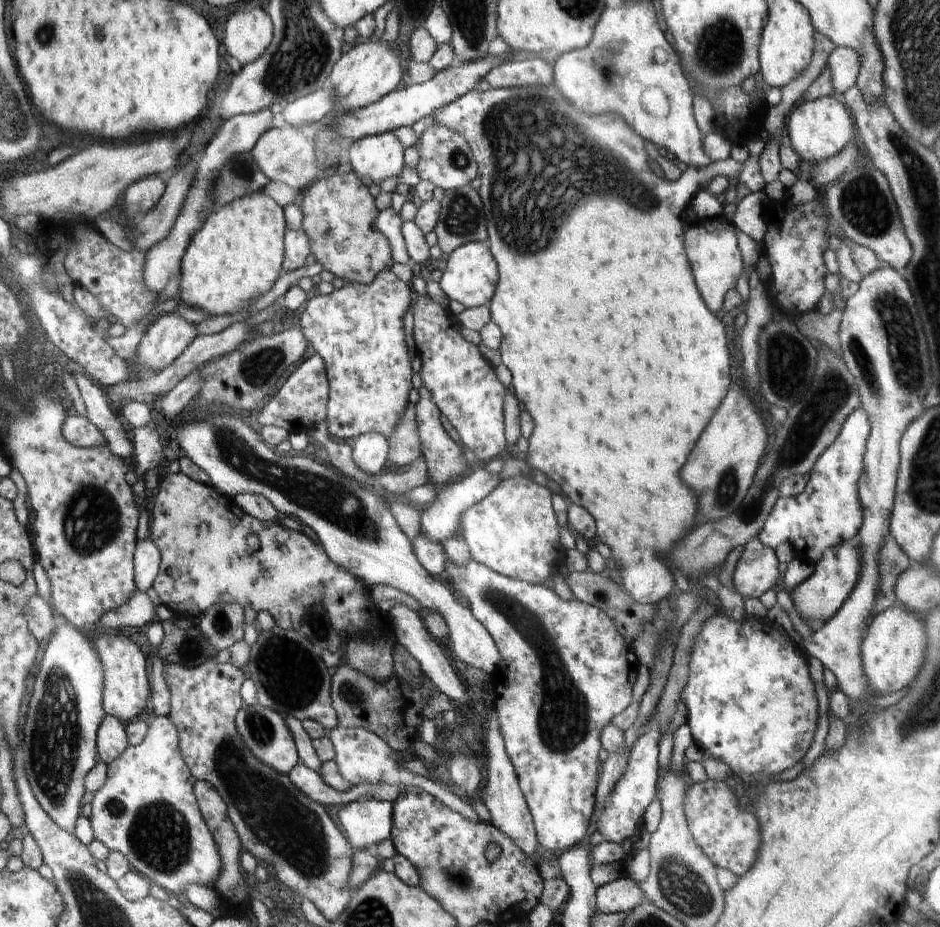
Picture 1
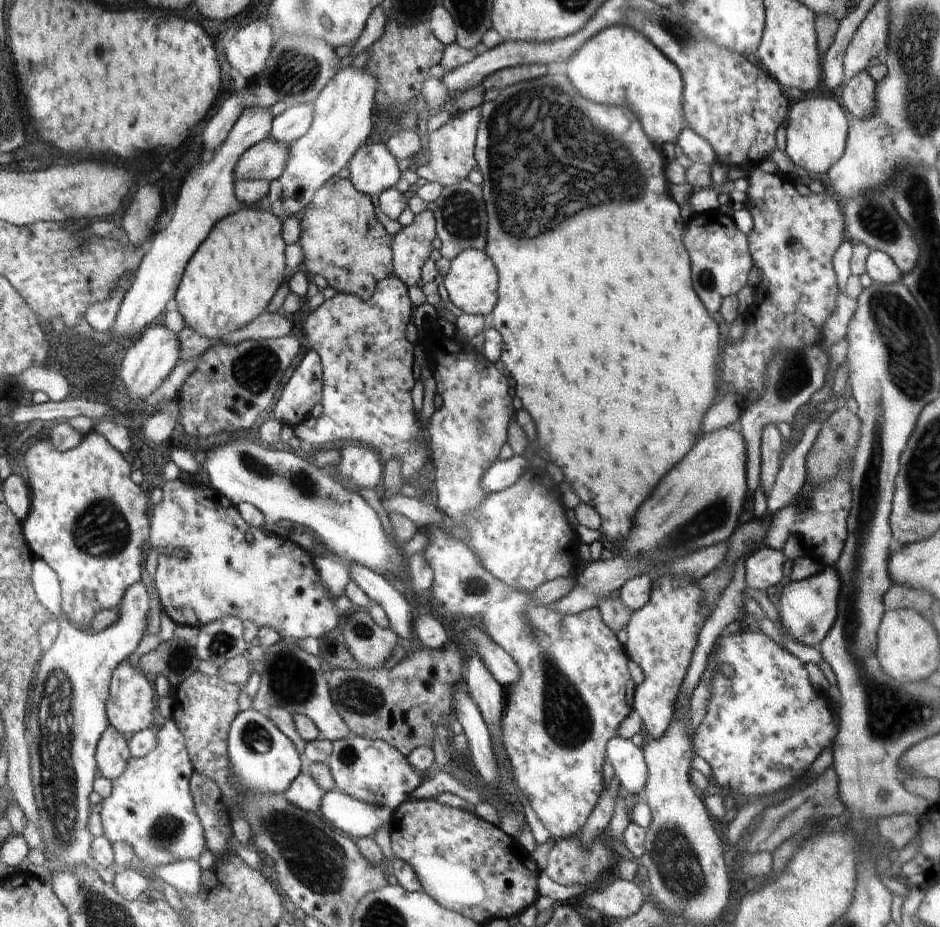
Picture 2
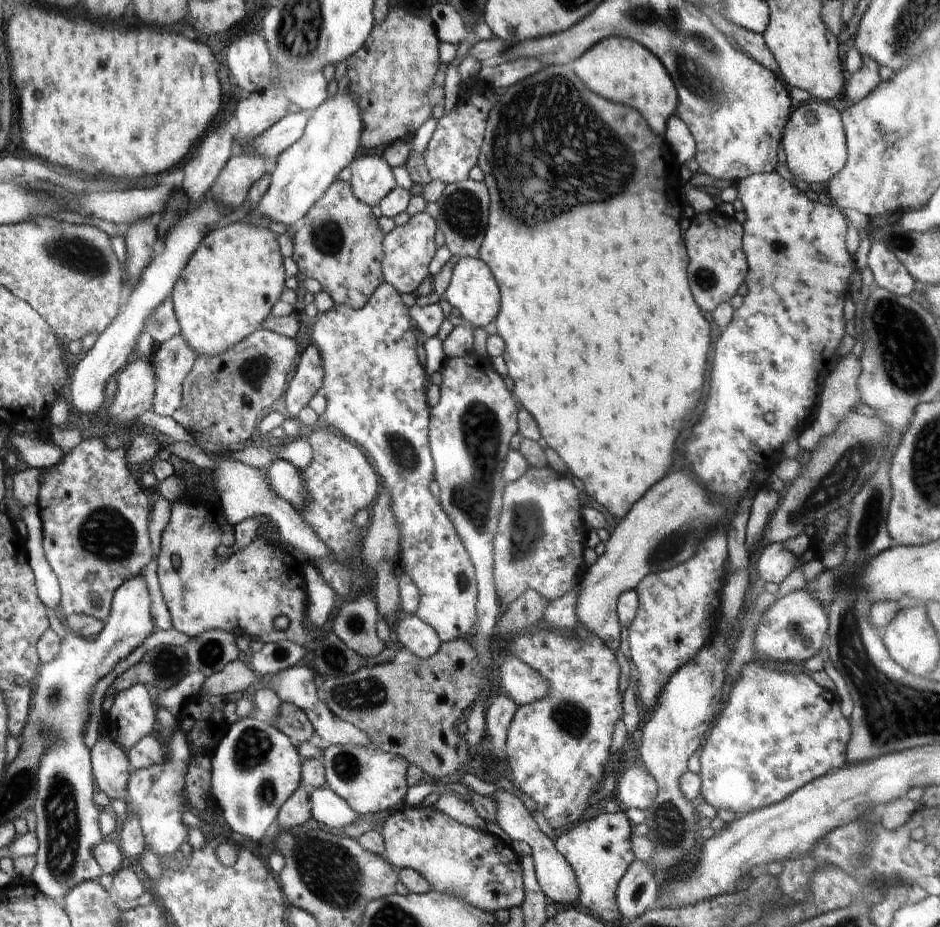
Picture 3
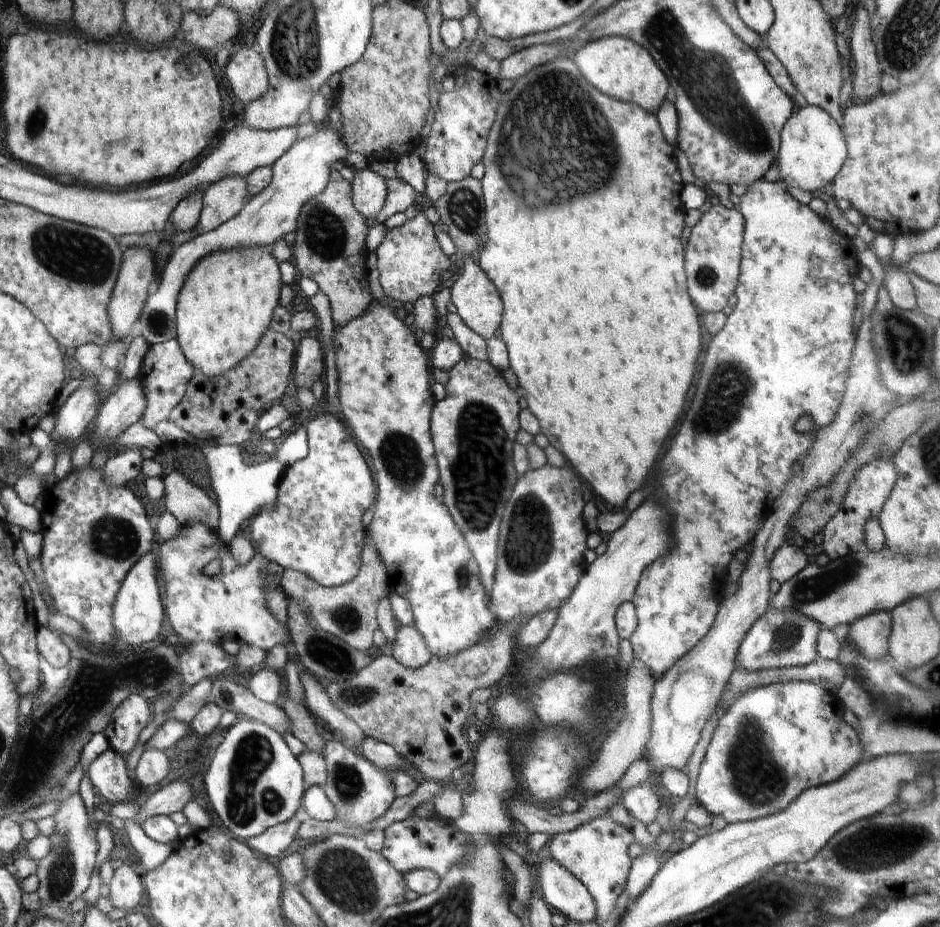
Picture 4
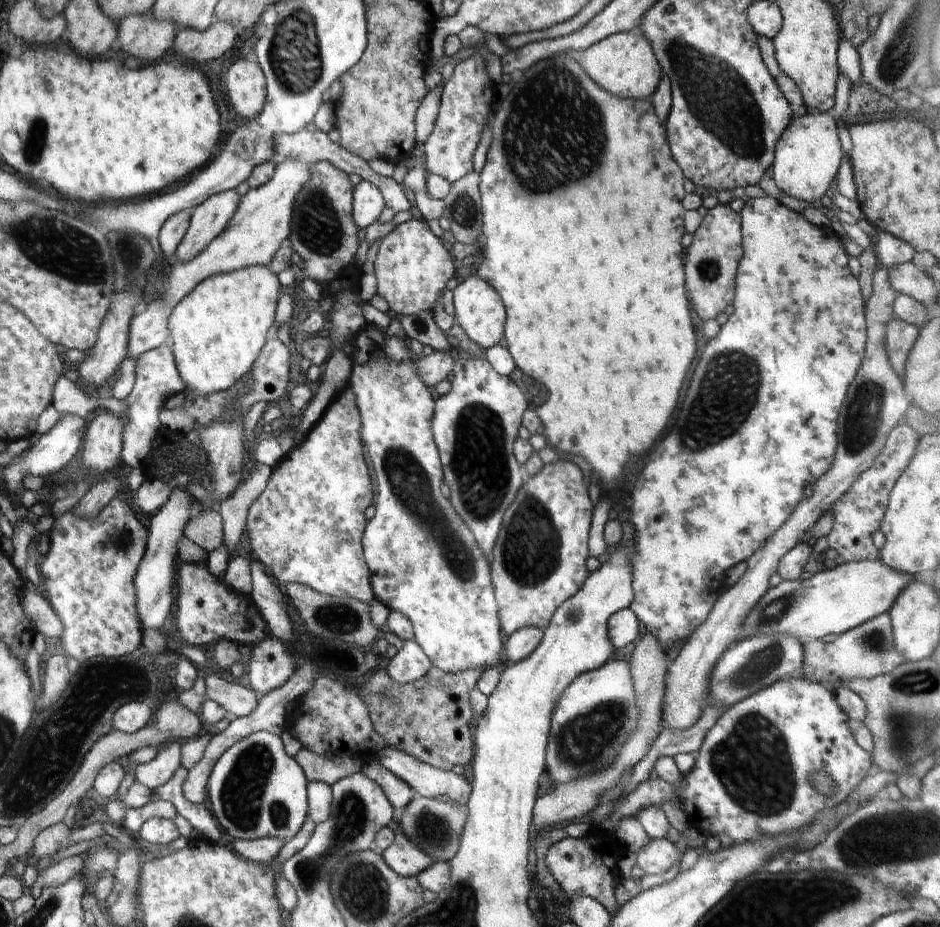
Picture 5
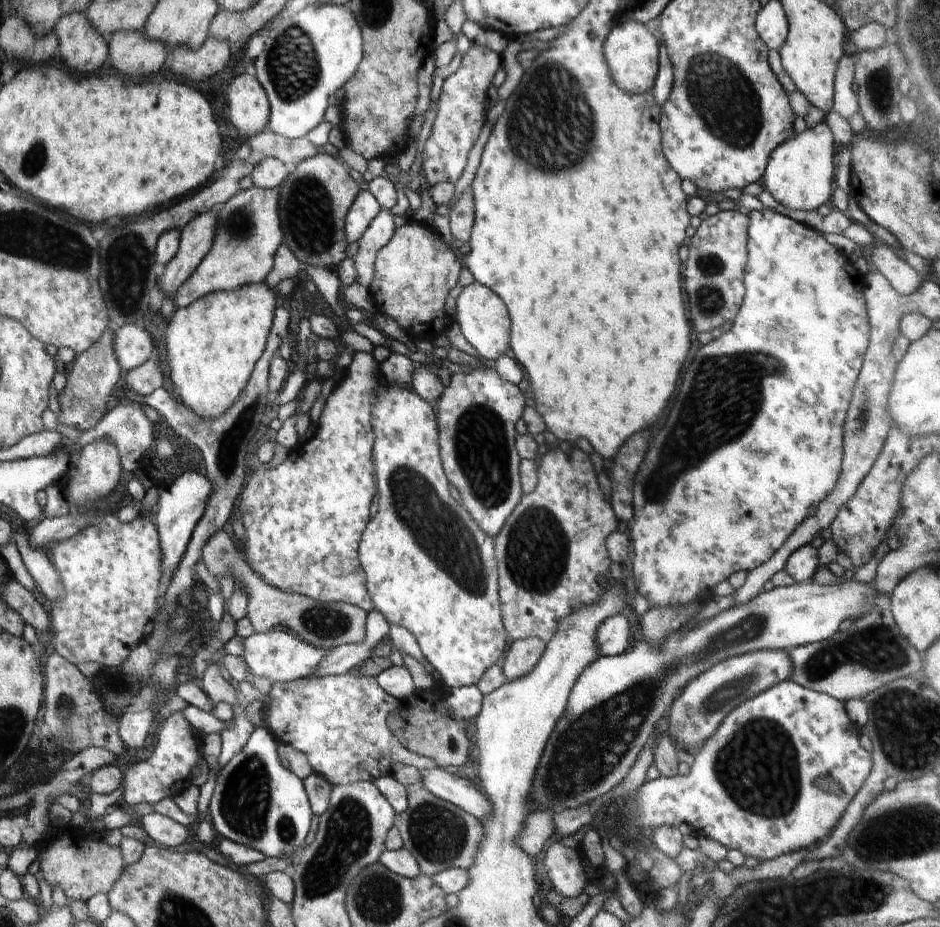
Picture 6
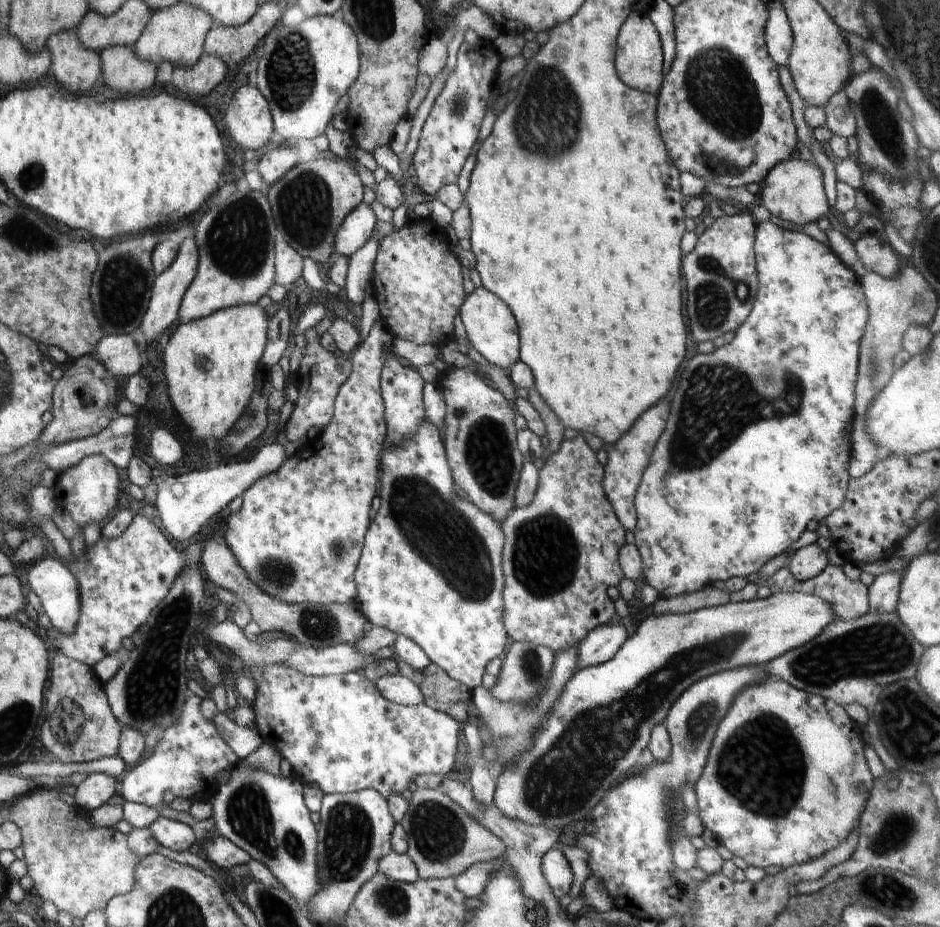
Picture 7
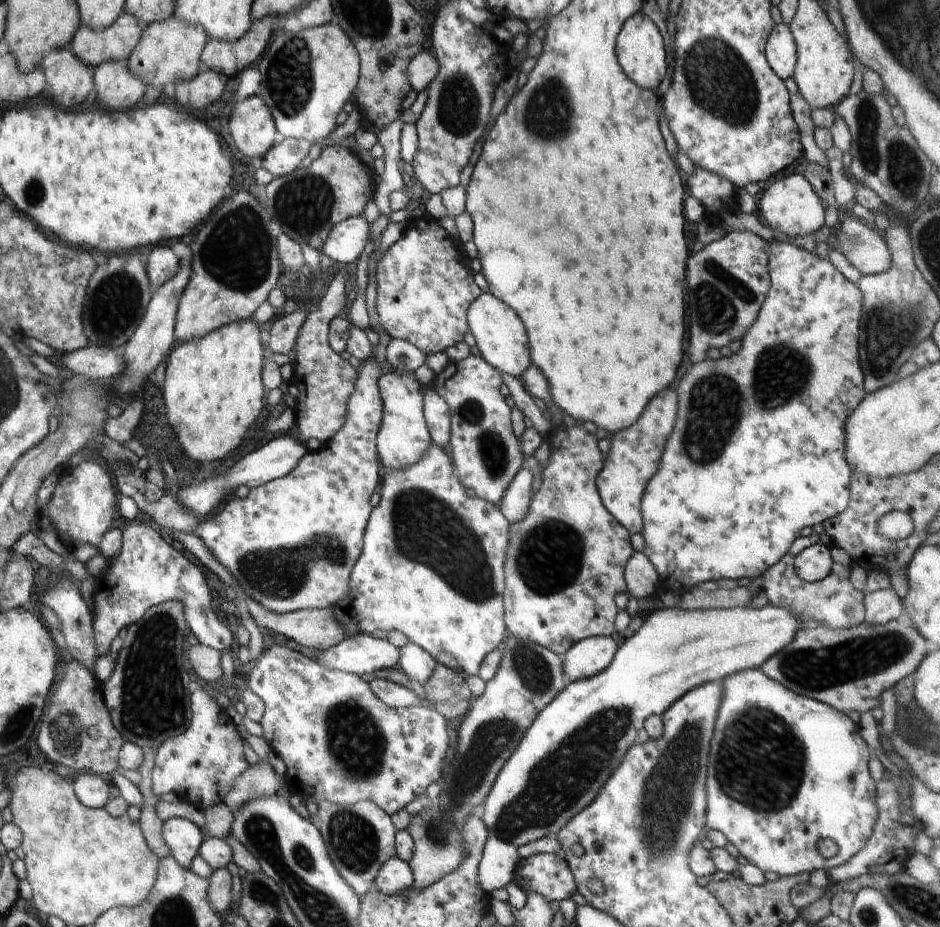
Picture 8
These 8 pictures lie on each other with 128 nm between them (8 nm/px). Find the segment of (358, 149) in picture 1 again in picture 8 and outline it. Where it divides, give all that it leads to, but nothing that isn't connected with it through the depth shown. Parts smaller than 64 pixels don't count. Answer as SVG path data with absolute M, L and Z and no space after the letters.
M363 214L349 217L334 226L322 253L336 262L354 264L363 255L369 232L370 226Z

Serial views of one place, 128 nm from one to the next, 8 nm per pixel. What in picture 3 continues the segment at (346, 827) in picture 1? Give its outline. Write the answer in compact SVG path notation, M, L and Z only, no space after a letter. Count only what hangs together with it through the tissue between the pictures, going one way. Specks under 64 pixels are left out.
M330 787L316 788L310 795L311 817L332 830L342 830L356 822L357 812Z

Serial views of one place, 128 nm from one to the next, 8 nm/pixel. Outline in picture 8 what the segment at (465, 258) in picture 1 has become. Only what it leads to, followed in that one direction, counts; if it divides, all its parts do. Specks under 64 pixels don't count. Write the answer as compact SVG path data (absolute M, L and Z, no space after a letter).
M481 292L480 297L468 308L467 324L474 335L482 359L494 369L519 378L531 365L528 354L528 338L520 318L491 293Z

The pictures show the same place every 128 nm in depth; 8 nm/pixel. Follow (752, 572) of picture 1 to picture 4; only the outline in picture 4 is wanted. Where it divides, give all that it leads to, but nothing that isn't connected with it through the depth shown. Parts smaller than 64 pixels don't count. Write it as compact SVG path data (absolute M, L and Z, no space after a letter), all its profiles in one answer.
M782 546L776 550L770 562L770 574L780 584L798 574L808 564L808 556L804 548L797 546Z

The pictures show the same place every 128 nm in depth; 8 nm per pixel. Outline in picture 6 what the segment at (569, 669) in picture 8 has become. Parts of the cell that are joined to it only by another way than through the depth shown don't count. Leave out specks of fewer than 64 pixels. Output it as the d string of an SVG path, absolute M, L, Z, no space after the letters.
M620 613L612 615L600 626L596 632L596 642L601 656L619 655L630 648L630 624L628 618Z

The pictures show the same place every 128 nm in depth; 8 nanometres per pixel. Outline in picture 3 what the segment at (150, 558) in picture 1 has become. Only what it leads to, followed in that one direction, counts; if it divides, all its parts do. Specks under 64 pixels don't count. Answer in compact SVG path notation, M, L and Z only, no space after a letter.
M144 572L138 577L128 578L116 589L114 604L111 605L111 614L103 624L102 630L94 639L80 638L79 634L69 632L61 640L60 654L54 662L44 664L40 670L40 680L36 682L36 700L32 703L30 719L32 724L40 722L48 728L48 734L54 736L54 742L46 748L44 756L40 758L40 768L36 776L36 802L31 807L38 816L38 852L36 865L32 870L31 879L44 894L60 902L76 886L84 882L98 881L102 874L102 867L96 864L97 851L102 845L100 836L101 814L98 814L94 802L92 802L92 790L94 790L95 775L92 774L91 750L84 744L84 732L86 722L90 718L88 712L88 700L91 700L96 683L106 674L114 670L114 666L124 660L130 652L142 645L142 643L154 632L154 618L151 614L152 601L144 578Z

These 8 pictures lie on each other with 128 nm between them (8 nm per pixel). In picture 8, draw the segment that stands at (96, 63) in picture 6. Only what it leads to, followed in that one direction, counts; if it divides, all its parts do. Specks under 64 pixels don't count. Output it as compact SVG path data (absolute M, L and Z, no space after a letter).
M70 44L48 52L42 66L49 83L46 95L60 106L74 108L74 104L80 104L90 96L95 82L94 68L83 64Z

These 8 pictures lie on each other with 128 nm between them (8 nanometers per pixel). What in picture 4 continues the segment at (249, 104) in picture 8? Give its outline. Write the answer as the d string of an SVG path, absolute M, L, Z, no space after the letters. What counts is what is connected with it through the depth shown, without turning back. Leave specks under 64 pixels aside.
M256 46L242 47L225 64L226 78L232 90L243 103L249 103L266 94L268 73L264 58Z

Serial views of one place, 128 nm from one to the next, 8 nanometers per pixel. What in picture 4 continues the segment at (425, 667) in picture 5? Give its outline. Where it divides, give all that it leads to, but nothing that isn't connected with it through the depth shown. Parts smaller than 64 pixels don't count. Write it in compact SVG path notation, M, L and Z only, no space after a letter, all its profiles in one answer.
M397 626L392 653L392 658L395 658L396 662L404 664L404 668L414 670L426 666L430 657L426 640L415 626Z

